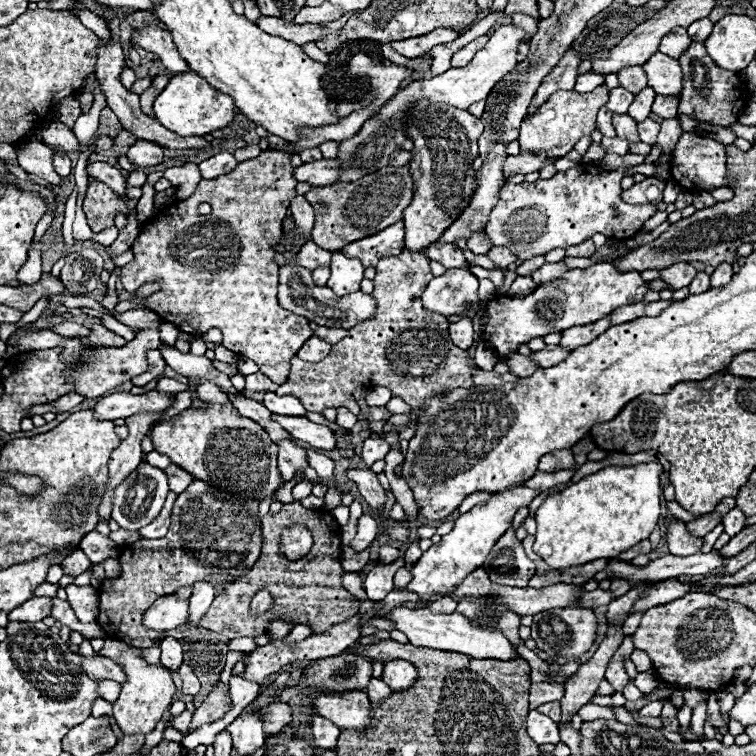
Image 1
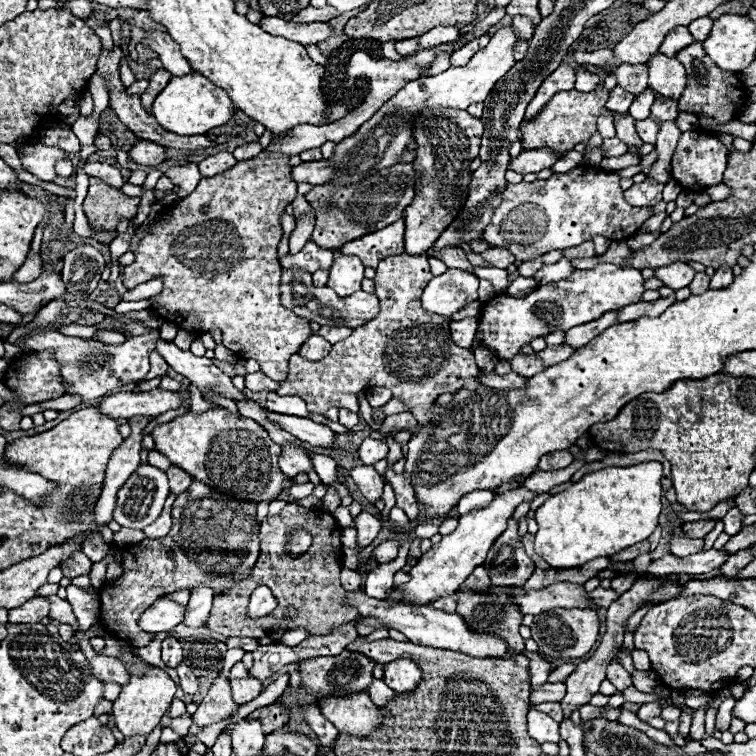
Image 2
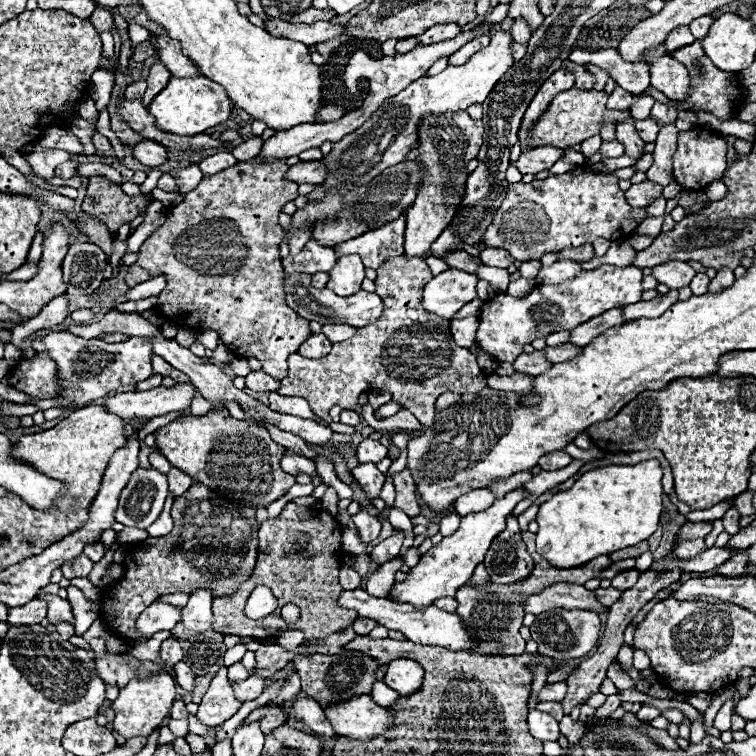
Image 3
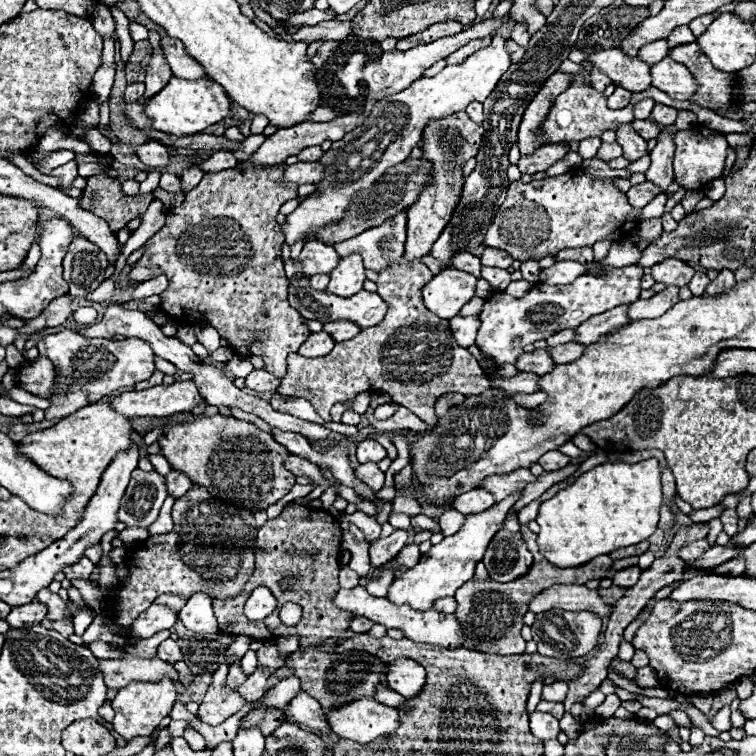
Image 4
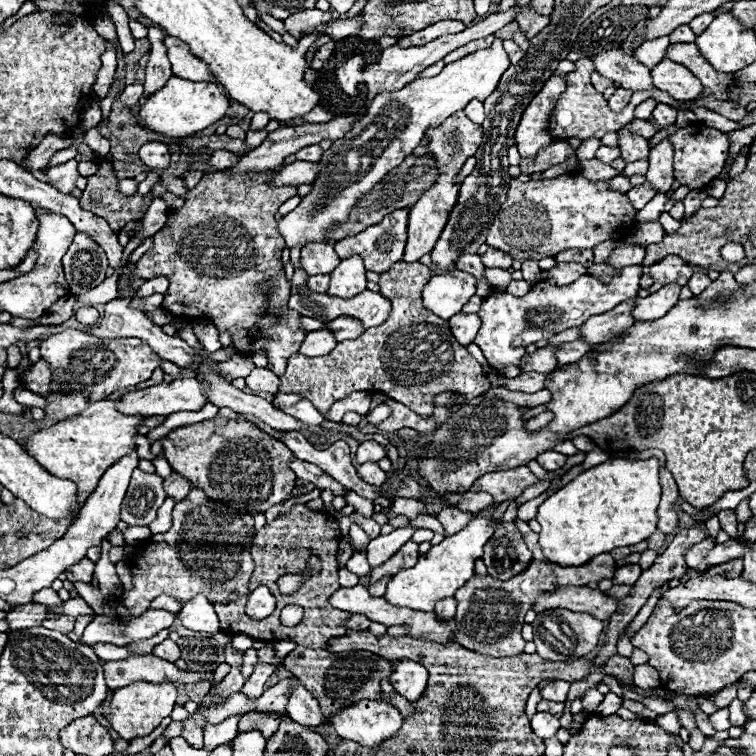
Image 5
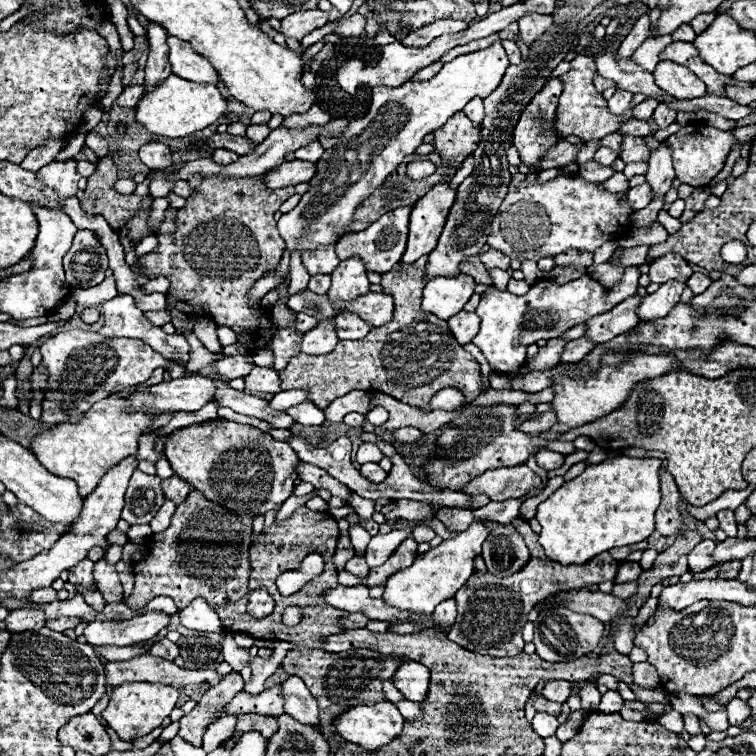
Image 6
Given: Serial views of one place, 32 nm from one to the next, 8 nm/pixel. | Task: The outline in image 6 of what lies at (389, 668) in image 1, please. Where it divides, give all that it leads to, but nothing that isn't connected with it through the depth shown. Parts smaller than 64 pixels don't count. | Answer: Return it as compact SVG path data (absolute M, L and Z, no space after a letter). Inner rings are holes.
M404 660L404 666L396 668L396 674L392 676L392 684L402 692L406 700L422 702L428 692L430 672L420 662Z

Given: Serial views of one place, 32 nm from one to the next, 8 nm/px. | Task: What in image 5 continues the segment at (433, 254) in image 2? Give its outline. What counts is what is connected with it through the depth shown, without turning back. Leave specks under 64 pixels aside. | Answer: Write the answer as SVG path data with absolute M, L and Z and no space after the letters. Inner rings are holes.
M462 254L462 256L456 260L456 270L468 272L468 274L476 276L478 280L484 280L484 276L482 276L484 264L480 262L480 256L478 256L478 254Z

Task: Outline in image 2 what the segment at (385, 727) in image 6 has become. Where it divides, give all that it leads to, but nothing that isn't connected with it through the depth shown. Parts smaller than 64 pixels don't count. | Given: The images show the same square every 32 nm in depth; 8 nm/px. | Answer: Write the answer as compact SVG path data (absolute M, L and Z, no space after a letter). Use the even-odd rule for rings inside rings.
M350 694L348 698L320 698L316 704L340 732L354 736L368 736L382 722L382 714L372 704L368 694Z

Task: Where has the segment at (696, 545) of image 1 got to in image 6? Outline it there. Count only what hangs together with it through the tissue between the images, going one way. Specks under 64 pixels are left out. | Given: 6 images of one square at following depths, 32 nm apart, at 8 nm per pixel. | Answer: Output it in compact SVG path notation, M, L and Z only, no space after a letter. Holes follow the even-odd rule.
M702 540L690 554L688 554L688 566L692 572L704 572L708 566L714 566L710 554L714 552L716 542L714 540Z

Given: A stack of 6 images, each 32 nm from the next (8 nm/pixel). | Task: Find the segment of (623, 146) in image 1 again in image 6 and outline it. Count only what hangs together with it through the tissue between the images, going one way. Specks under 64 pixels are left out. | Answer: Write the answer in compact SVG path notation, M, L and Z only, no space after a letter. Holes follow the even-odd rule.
M600 146L598 152L596 152L596 156L594 156L594 160L598 160L598 162L604 164L604 166L610 166L616 158L618 158L618 152L616 152L616 150L608 150L608 148L604 148L604 146Z

